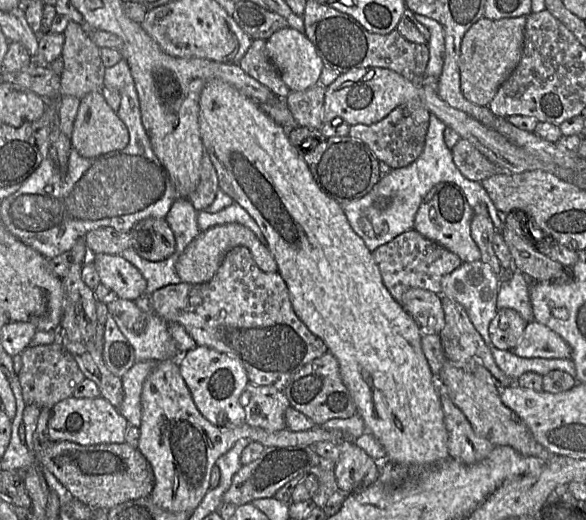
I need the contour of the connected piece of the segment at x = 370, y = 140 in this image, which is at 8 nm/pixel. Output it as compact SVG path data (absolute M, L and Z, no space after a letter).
M411 100L392 110L382 120L371 124L350 126L349 136L365 143L382 165L389 169L405 167L422 153L431 112L419 100Z

